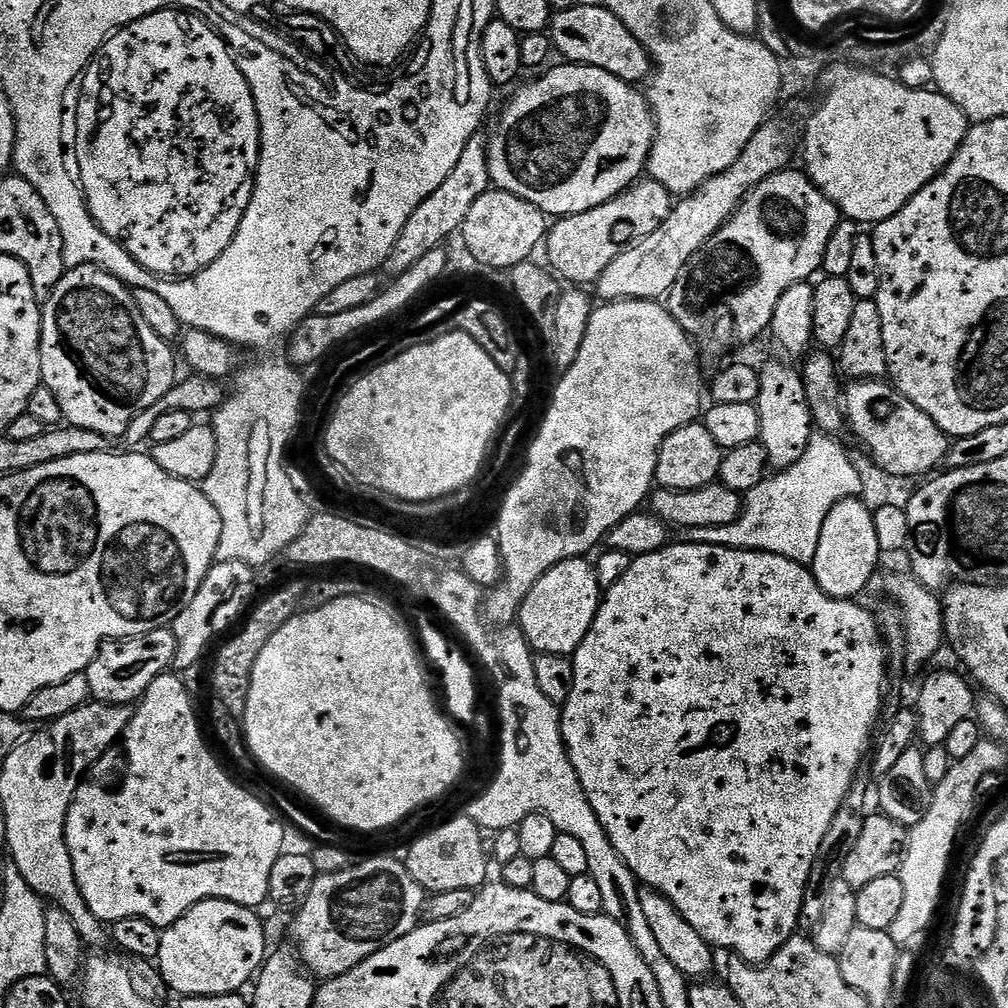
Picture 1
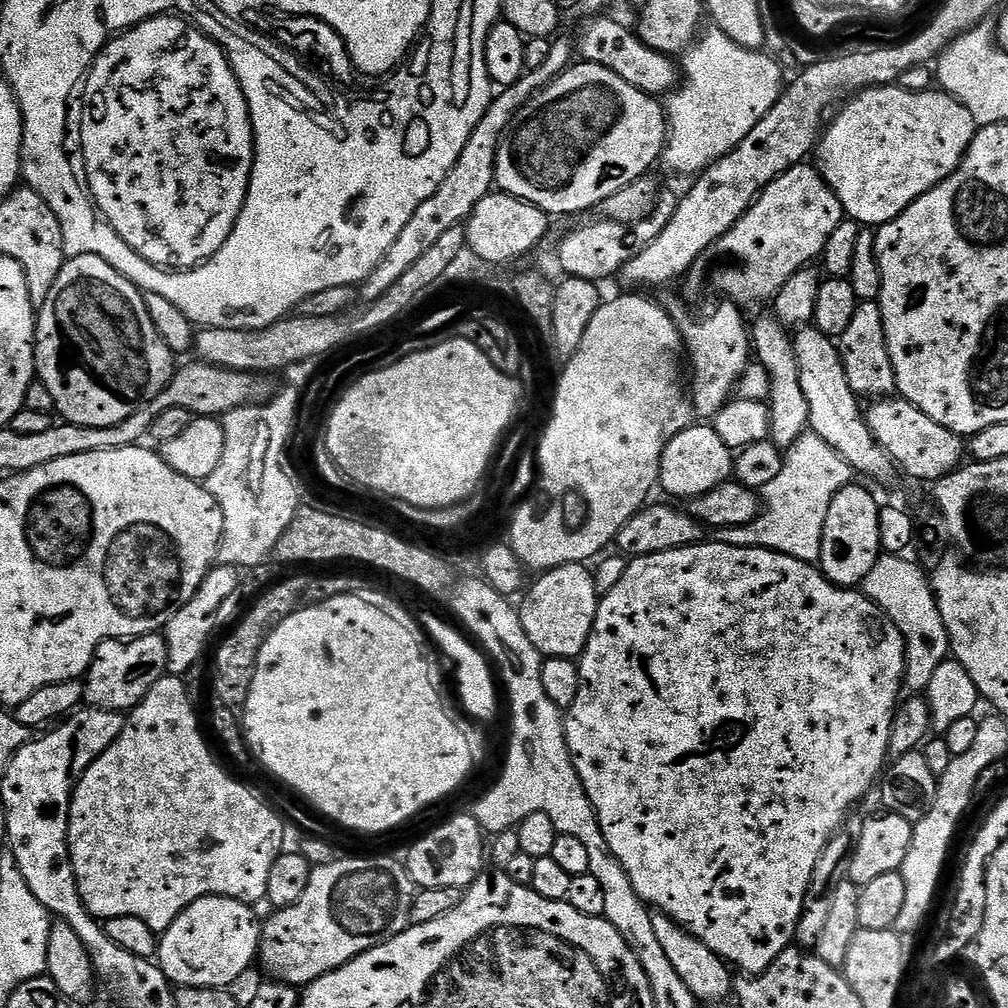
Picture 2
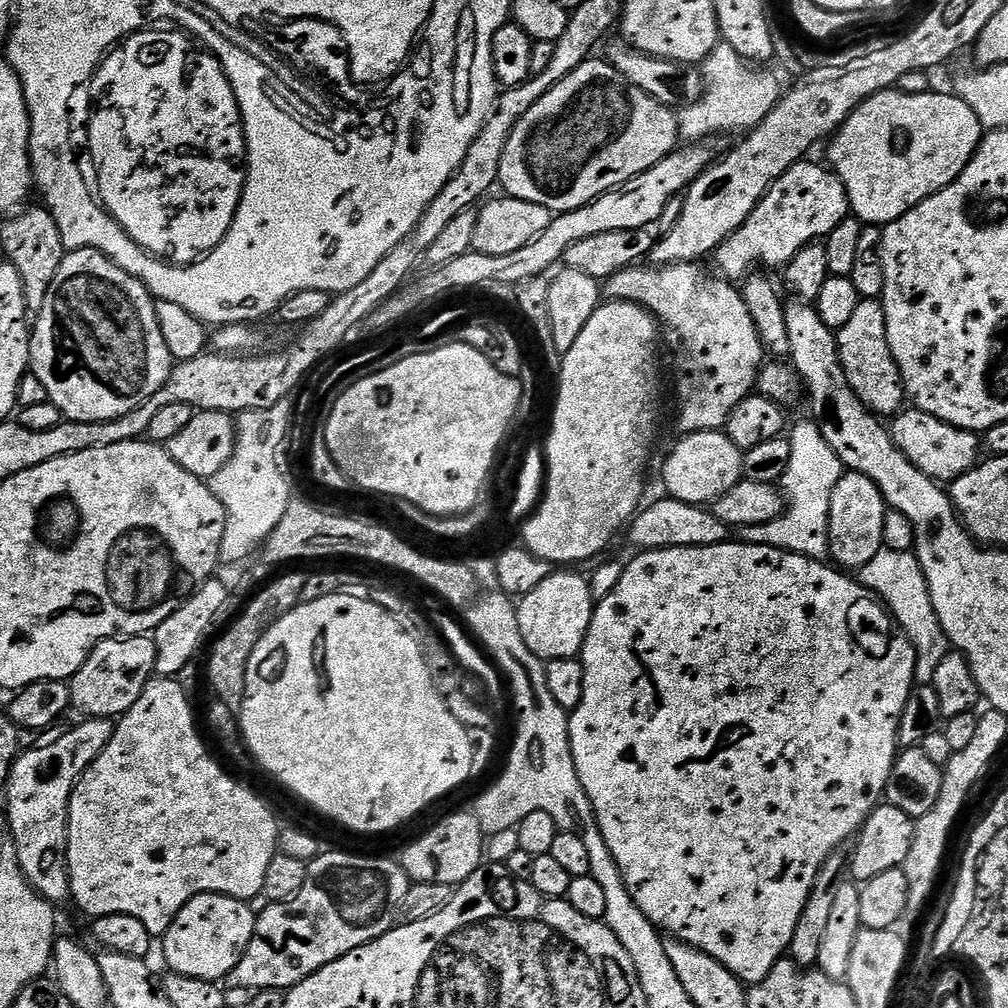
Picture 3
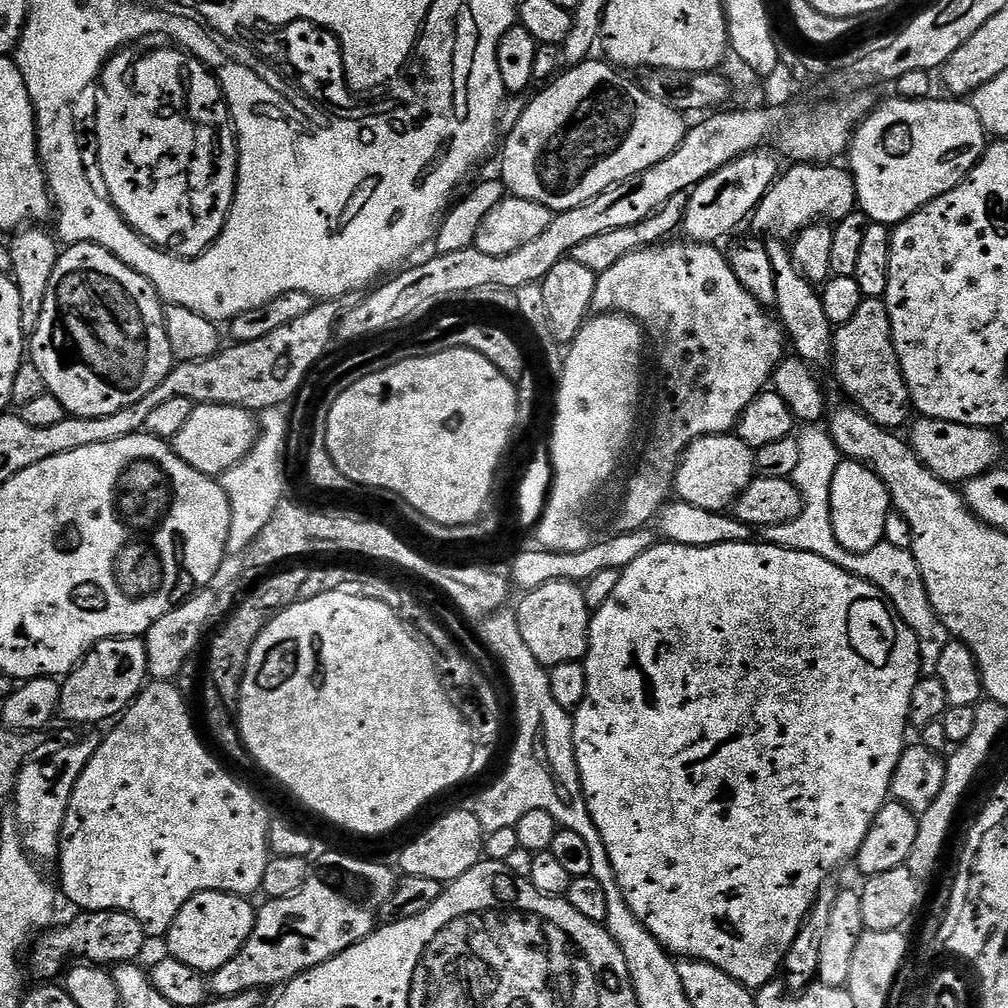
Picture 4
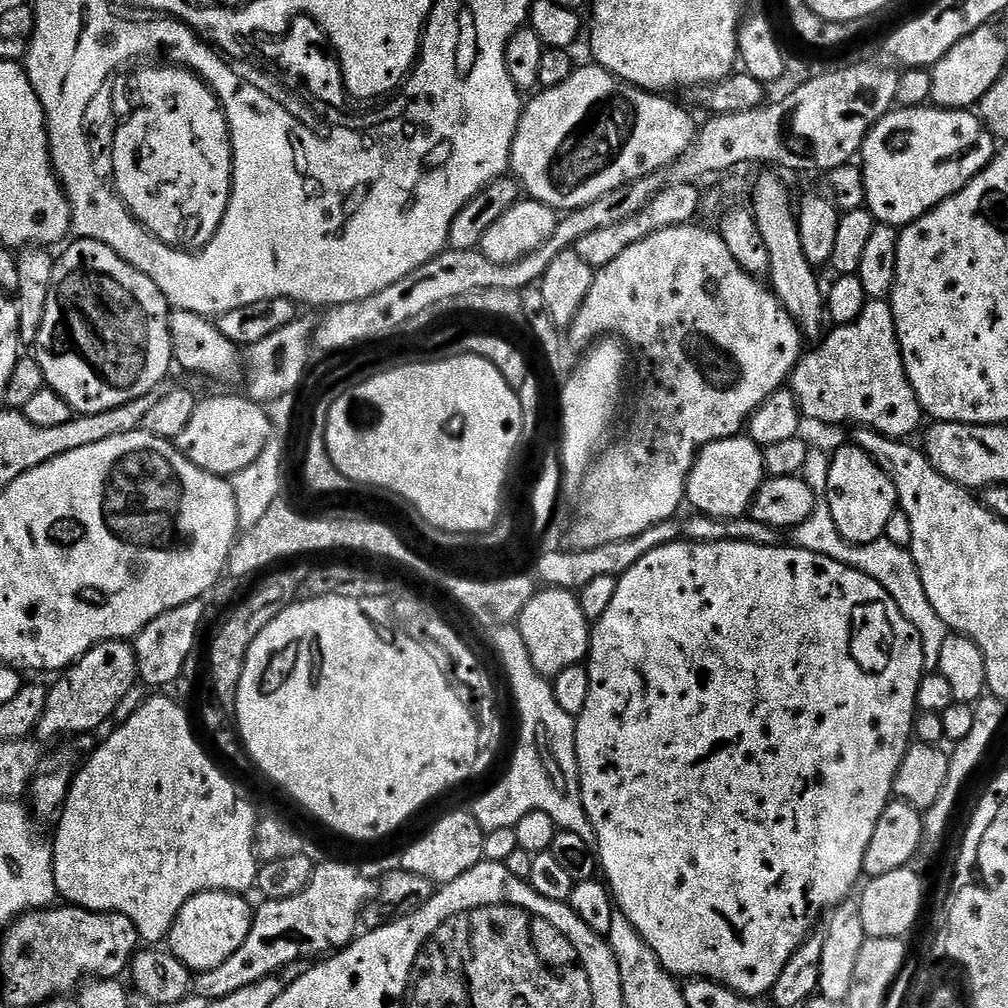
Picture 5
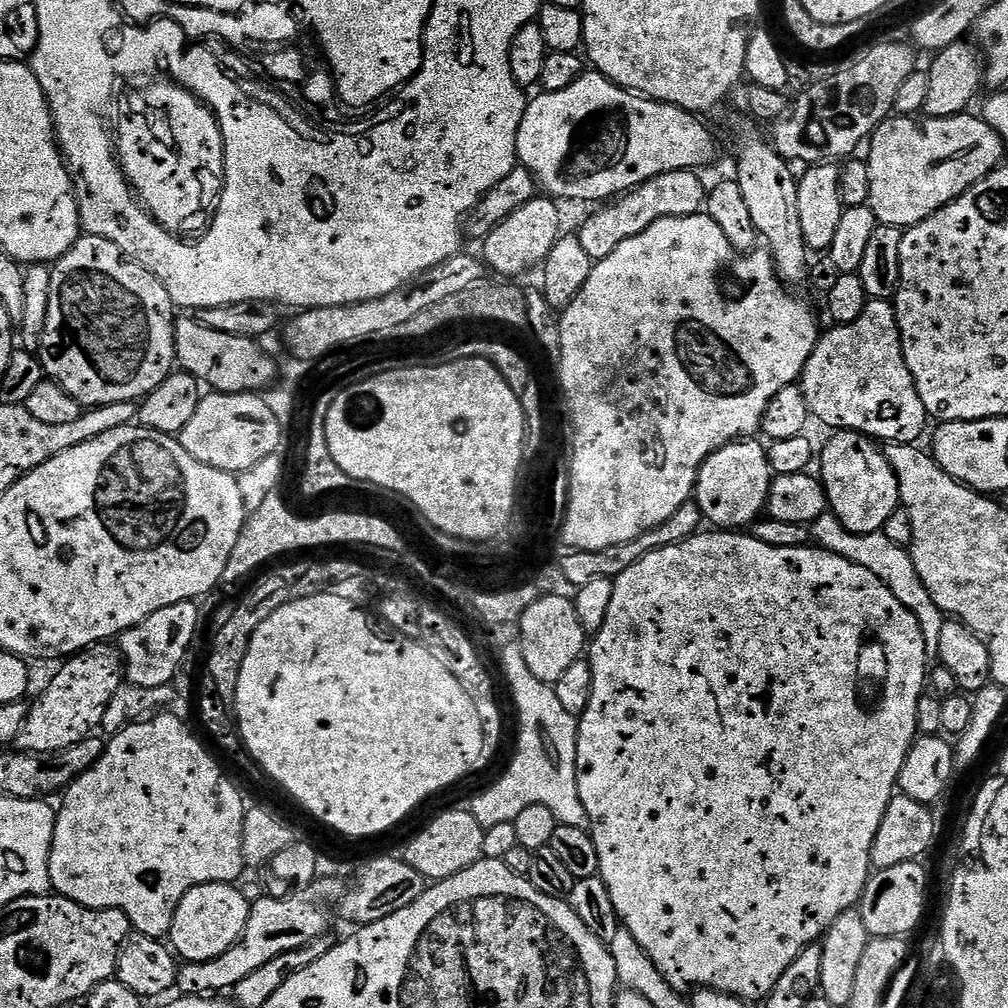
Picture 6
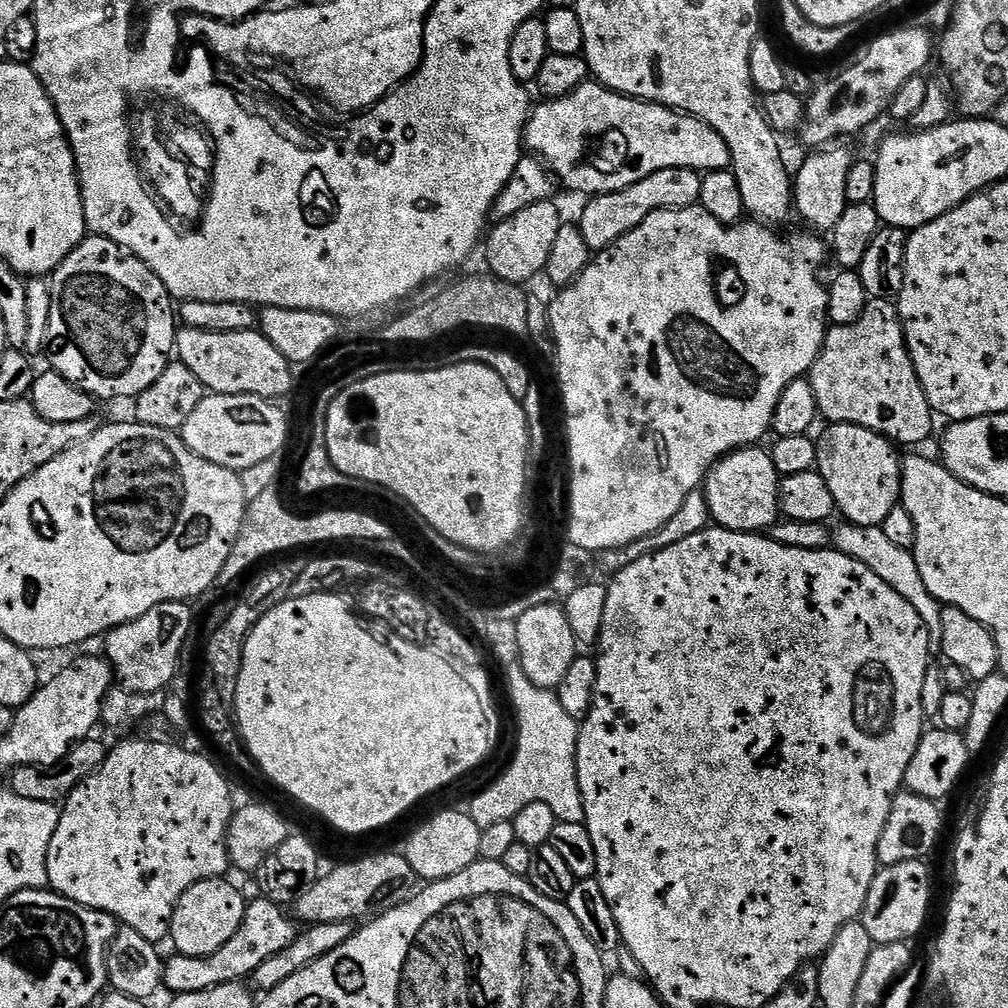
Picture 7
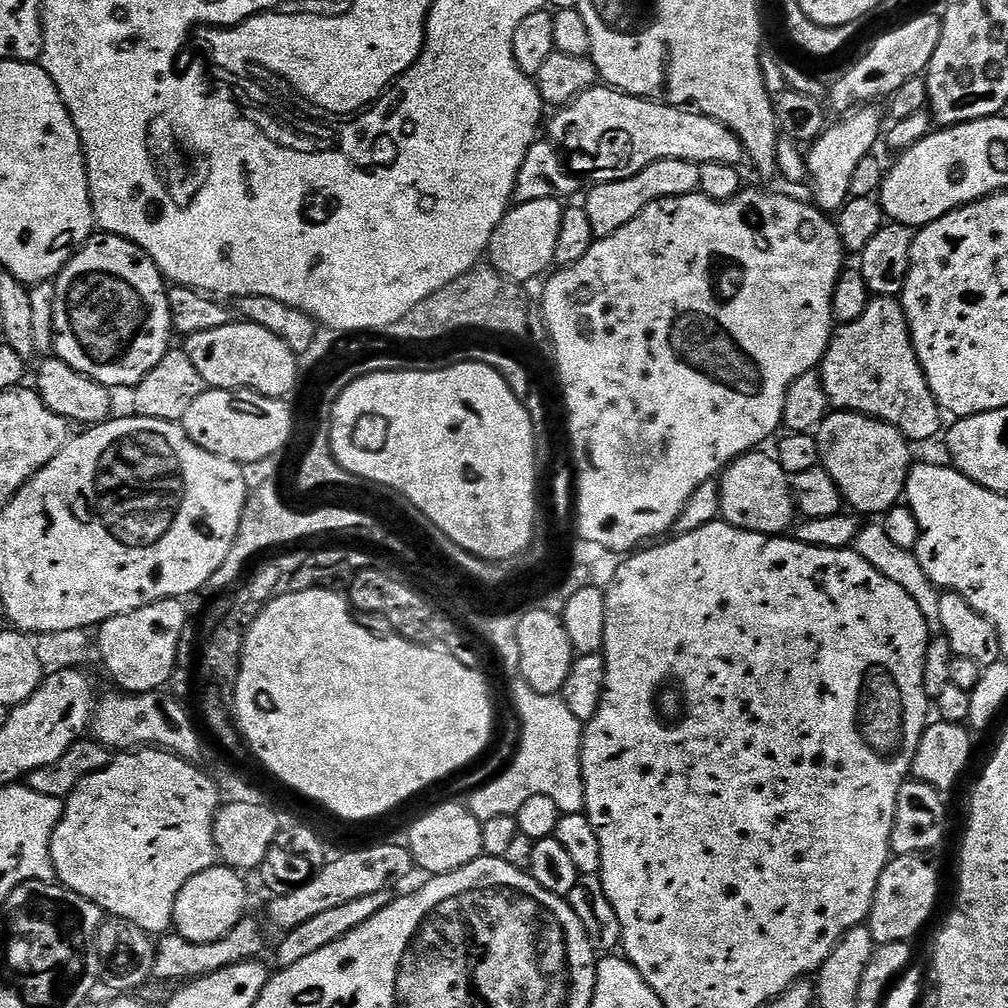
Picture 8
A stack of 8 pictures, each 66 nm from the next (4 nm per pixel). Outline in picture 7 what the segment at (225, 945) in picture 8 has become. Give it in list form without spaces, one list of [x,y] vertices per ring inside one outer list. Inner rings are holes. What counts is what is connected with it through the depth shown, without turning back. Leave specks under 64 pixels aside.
[[[259,898],[260,900],[256,900],[247,905],[244,909],[244,917],[242,918],[242,922],[238,926],[238,930],[234,934],[234,938],[230,938],[230,942],[226,942],[226,946],[222,946],[219,950],[214,950],[214,954],[210,954],[209,956],[182,956],[179,954],[172,954],[172,957],[167,957],[166,963],[164,965],[164,982],[163,987],[165,989],[169,988],[169,993],[175,994],[177,996],[181,996],[182,994],[194,994],[198,990],[210,990],[214,986],[222,986],[226,982],[234,982],[235,980],[243,981],[245,978],[251,977],[251,974],[254,970],[258,970],[258,966],[262,966],[262,962],[266,962],[266,958],[272,957],[274,954],[278,954],[278,950],[286,950],[286,946],[290,946],[290,942],[294,942],[294,938],[296,937],[296,933],[298,931],[298,924],[295,919],[291,915],[288,916],[283,907],[281,905],[276,904],[273,900],[267,898]]]

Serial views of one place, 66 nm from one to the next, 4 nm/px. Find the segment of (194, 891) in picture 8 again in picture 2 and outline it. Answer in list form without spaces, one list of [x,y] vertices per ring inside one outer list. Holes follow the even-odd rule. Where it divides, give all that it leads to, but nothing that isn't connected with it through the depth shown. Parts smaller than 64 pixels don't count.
[[[204,896],[201,900],[195,900],[190,906],[186,906],[186,910],[182,910],[182,914],[178,914],[178,918],[174,918],[174,922],[169,926],[158,940],[158,963],[162,971],[166,974],[168,981],[173,986],[181,988],[223,988],[225,990],[233,987],[232,983],[247,970],[251,964],[255,965],[258,960],[258,953],[260,950],[260,929],[262,927],[261,921],[256,921],[256,916],[252,913],[253,909],[247,904],[243,904],[241,900],[231,900],[225,896]]]

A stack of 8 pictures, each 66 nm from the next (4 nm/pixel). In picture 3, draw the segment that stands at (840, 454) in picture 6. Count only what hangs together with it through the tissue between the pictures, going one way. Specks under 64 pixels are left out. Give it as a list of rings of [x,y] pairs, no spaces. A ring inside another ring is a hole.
[[[845,471],[838,486],[834,486],[834,494],[830,498],[830,518],[828,519],[828,550],[831,559],[841,569],[863,570],[875,561],[872,559],[879,552],[882,552],[884,548],[882,522],[885,511],[884,495],[880,493],[878,486],[862,474]]]

